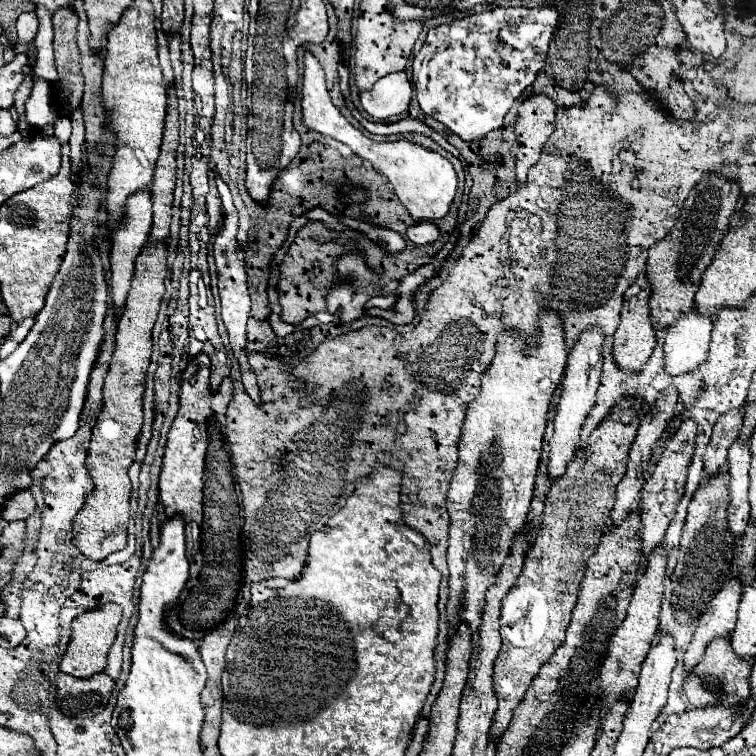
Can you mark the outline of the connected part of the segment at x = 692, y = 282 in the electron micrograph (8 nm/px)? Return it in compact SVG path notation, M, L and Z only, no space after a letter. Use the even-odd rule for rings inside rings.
M716 174L704 176L698 186L690 192L670 234L660 240L654 248L648 250L646 260L646 278L650 278L650 322L656 330L672 326L684 312L690 312L694 306L694 294L700 288L704 270L714 260L722 238L730 228L730 220L738 208L740 188L730 184Z

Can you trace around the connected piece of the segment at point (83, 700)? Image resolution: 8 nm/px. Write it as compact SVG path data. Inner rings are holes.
M60 672L56 676L56 706L66 716L94 716L108 704L112 688L114 680L104 672L90 678L74 678Z

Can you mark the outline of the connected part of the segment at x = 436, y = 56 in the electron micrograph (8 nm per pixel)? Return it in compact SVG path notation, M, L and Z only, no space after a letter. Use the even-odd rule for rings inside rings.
M494 8L486 10L482 14L472 14L470 18L458 20L458 26L466 28L468 34L462 40L452 40L450 38L450 26L438 26L428 30L428 36L420 48L420 52L414 56L414 72L412 72L412 82L416 86L418 102L424 114L436 118L442 122L446 128L450 128L454 134L458 134L462 140L470 142L476 138L484 138L490 130L500 128L506 112L512 108L514 100L534 82L538 70L544 66L548 44L554 36L554 32L559 28L560 12L556 8ZM520 22L536 22L542 24L542 34L536 38L534 44L530 44L524 50L516 50L512 46L506 46L500 40L500 30L512 24Z

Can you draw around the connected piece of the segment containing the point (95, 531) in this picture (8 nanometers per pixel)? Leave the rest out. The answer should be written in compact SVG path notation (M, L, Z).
M146 244L136 258L136 272L126 300L126 310L118 318L116 348L110 362L110 372L104 380L104 404L92 428L92 440L86 456L86 468L94 480L94 490L86 496L84 508L74 516L72 540L76 548L90 560L104 560L108 554L126 546L126 524L130 516L130 478L128 466L134 460L134 446L142 426L142 394L146 384L146 370L152 354L152 326L164 296L166 278L166 246Z

